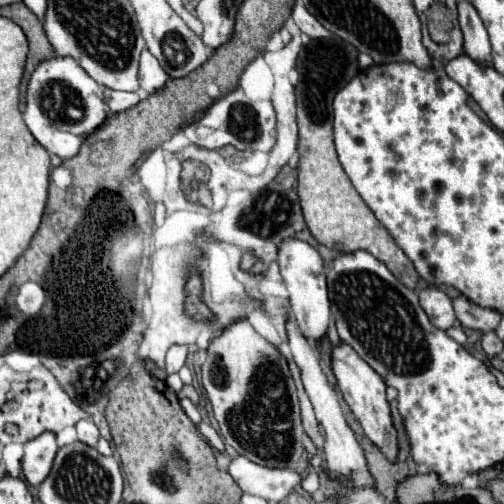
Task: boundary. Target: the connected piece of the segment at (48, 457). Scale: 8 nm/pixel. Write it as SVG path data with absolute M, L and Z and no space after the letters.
M46 431L40 437L28 441L24 451L24 459L22 459L22 471L26 475L26 481L30 485L40 485L50 469L52 469L52 461L56 457L58 445L56 445L56 435Z

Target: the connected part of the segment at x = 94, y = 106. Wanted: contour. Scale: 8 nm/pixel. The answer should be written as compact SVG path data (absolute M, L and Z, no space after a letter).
M50 57L40 61L30 77L24 109L24 121L34 139L60 159L74 157L82 141L108 117L110 109L102 89L104 87L98 85L72 57Z

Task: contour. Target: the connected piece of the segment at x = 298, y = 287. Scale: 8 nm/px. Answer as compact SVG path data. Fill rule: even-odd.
M284 239L280 245L280 251L278 251L278 265L280 265L280 273L284 277L284 283L288 287L292 315L298 323L298 329L302 331L302 335L306 339L320 343L326 337L328 325L330 325L330 301L328 301L322 257L306 241Z

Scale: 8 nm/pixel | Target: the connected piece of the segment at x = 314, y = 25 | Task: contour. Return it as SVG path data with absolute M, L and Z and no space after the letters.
M294 5L292 7L292 15L294 23L300 27L302 33L306 33L312 39L320 39L320 37L328 37L328 31L316 21L316 17L312 17L302 5Z

